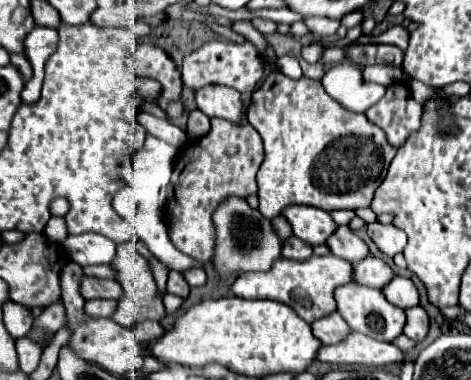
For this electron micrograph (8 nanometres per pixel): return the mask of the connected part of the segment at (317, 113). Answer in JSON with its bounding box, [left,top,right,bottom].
[248,71,398,217]

